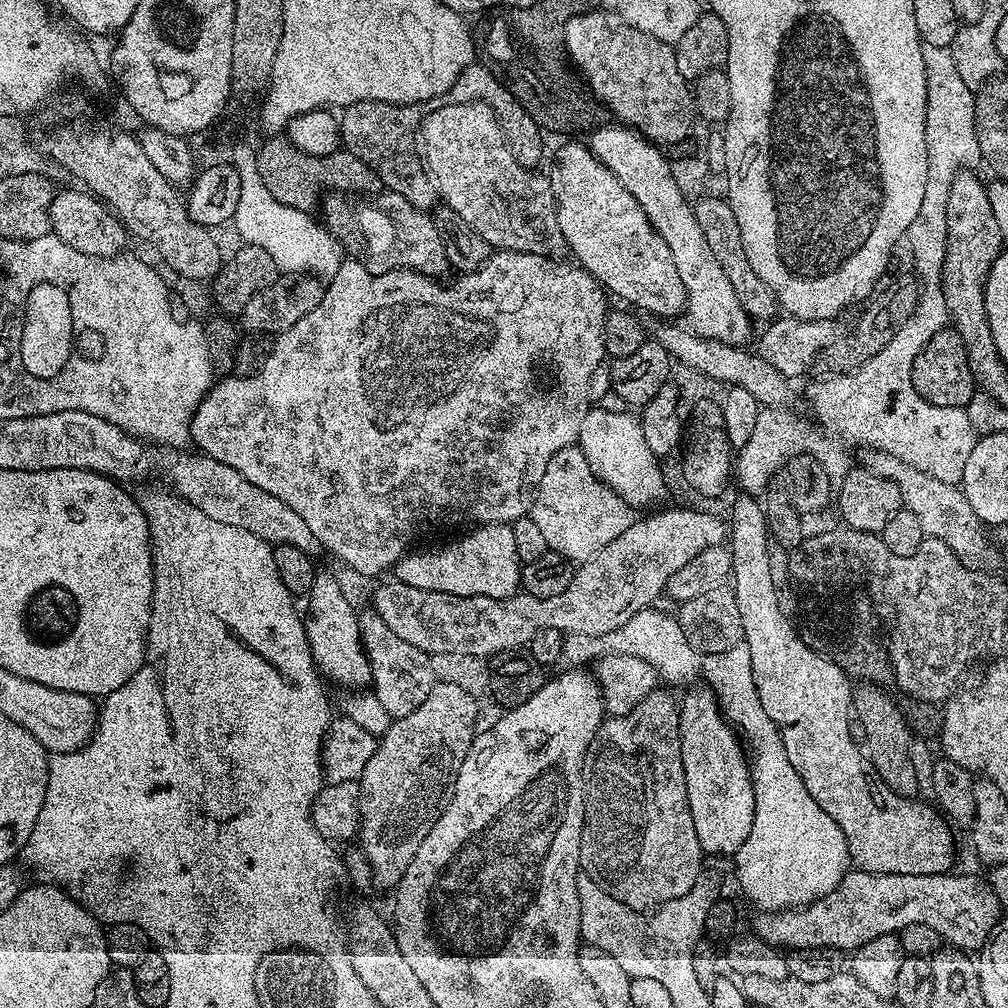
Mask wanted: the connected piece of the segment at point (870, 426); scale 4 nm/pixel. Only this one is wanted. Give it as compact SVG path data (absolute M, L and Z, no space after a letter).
M899 328L894 336L876 355L862 363L851 372L830 374L823 377L814 388L814 418L820 423L814 426L808 420L799 420L792 412L784 412L780 406L761 407L758 422L754 425L754 434L750 434L750 442L738 449L734 460L734 480L741 484L748 494L760 494L773 483L772 475L783 469L784 463L795 456L812 456L826 470L826 474L834 482L844 479L852 466L850 449L873 450L892 454L914 469L930 474L947 484L959 485L962 470L966 466L966 458L970 458L970 450L974 450L978 433L970 426L970 418L963 408L950 406L934 406L923 400L914 389L914 360L934 338L932 328Z

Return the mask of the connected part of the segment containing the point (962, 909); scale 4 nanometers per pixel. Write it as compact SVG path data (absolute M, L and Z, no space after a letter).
M850 870L833 892L813 904L760 914L754 932L764 943L781 950L855 950L866 946L866 942L874 942L874 938L898 934L910 926L930 926L945 945L972 954L988 943L1001 919L1002 909L991 887L981 877L980 881L976 876L952 875L951 871L878 874Z

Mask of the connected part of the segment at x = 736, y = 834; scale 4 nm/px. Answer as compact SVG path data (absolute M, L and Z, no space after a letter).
M696 686L689 692L692 693L685 700L679 701L680 749L690 818L694 818L694 834L698 834L700 849L709 857L732 858L742 842L746 842L750 826L754 826L756 791L752 789L750 764L745 750L743 752L736 741L737 733L720 711L711 691L707 687Z

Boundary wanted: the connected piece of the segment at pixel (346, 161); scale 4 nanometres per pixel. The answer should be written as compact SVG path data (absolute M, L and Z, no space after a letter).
M280 134L273 135L264 145L259 145L256 165L258 174L262 174L262 182L266 182L266 190L270 190L270 194L274 194L278 202L294 206L306 213L311 213L312 207L314 209L317 207L323 188L326 188L325 190L376 187L379 189L382 184L374 168L347 150L338 150L325 156L311 156Z

